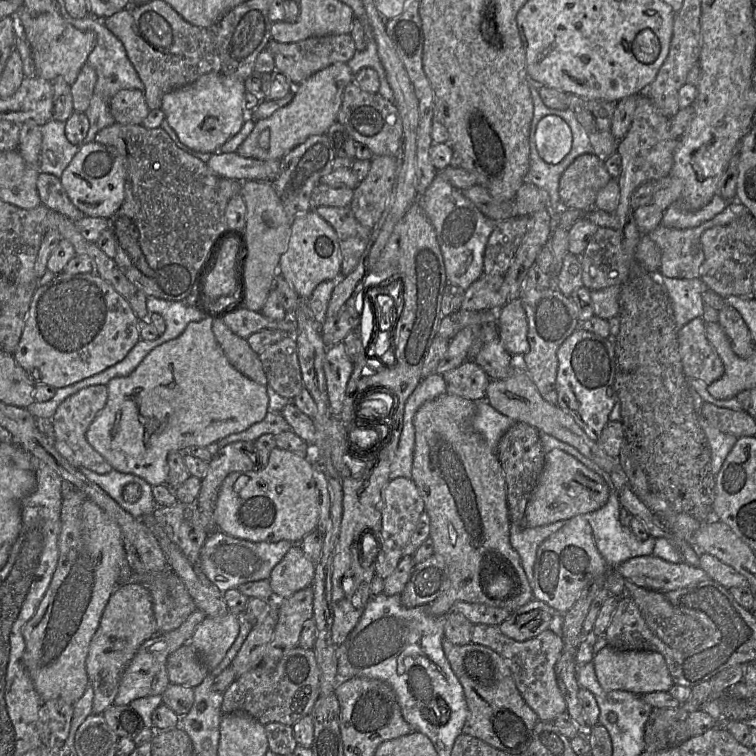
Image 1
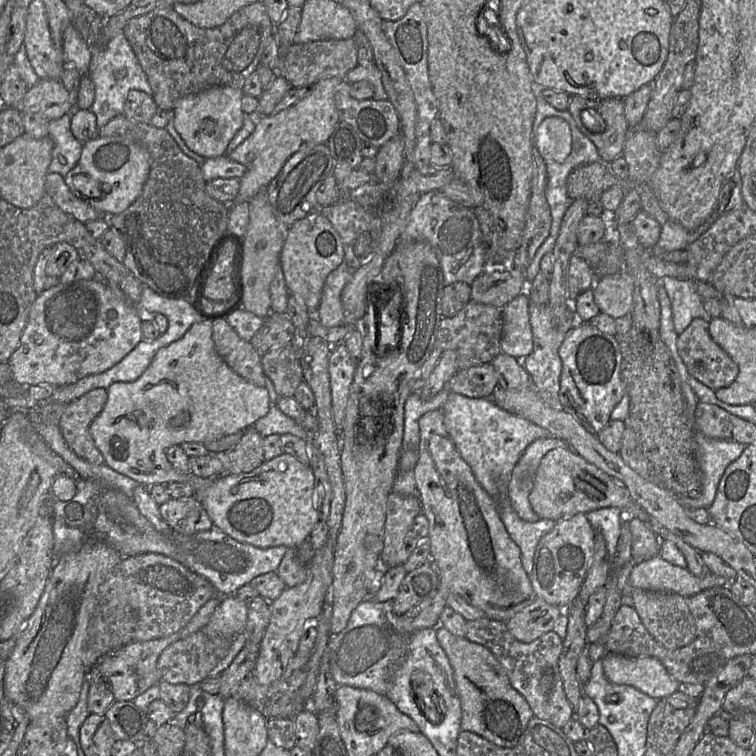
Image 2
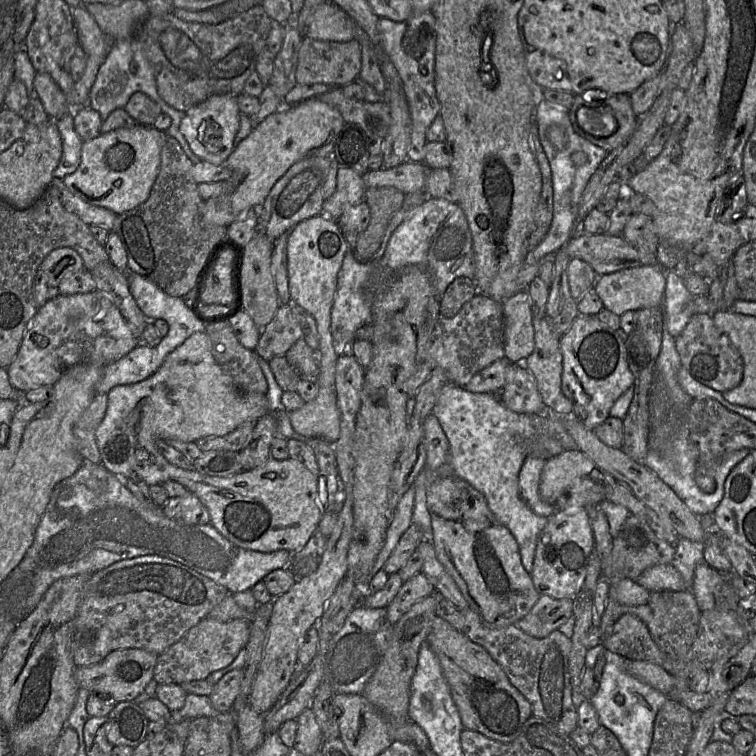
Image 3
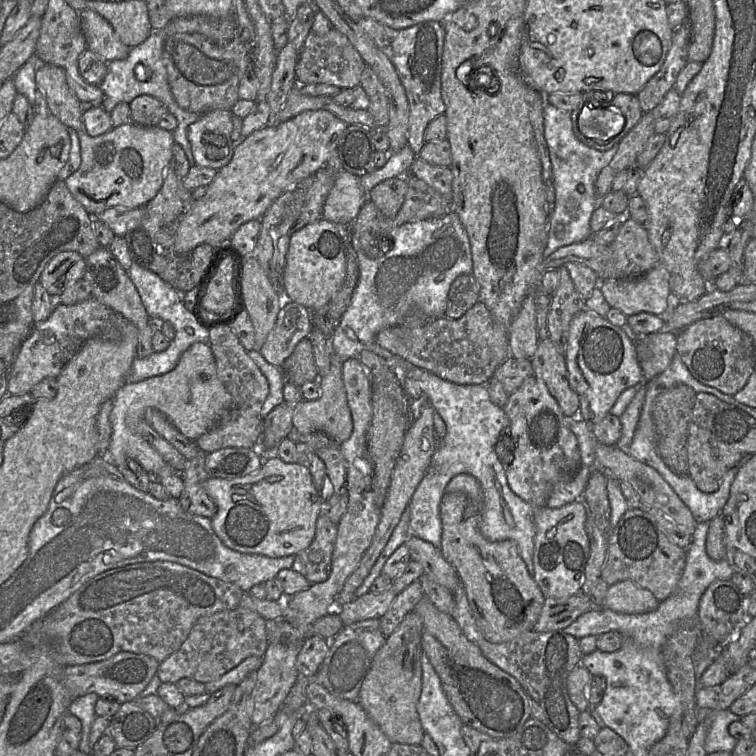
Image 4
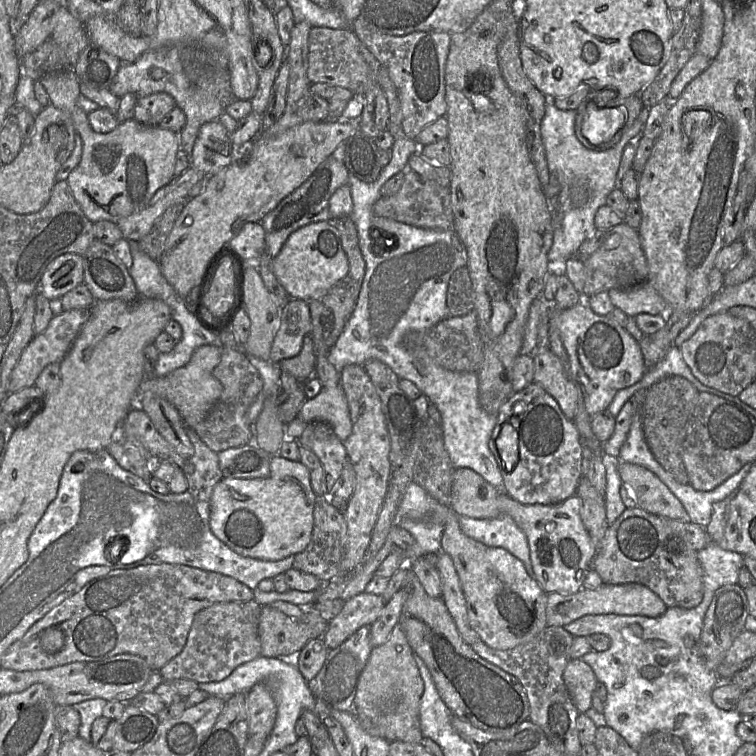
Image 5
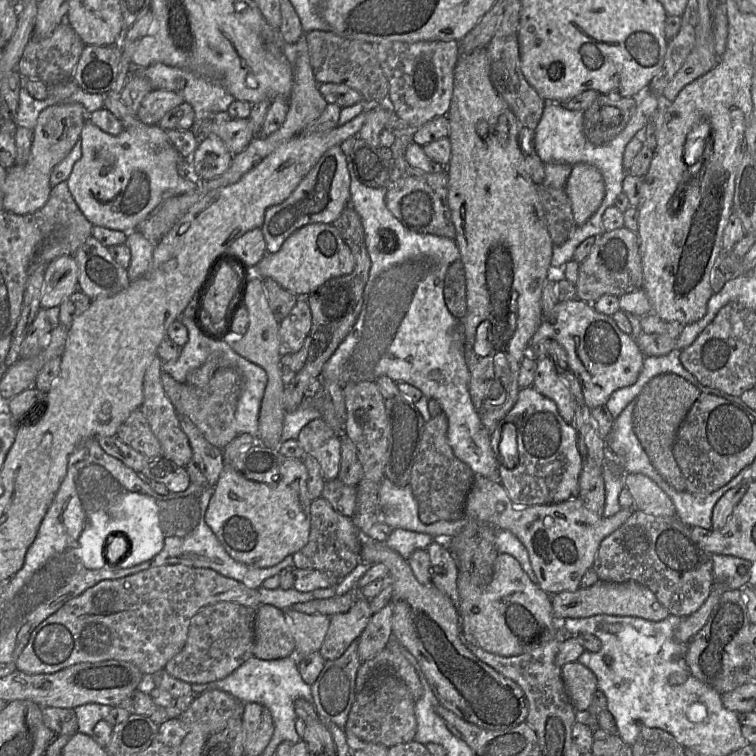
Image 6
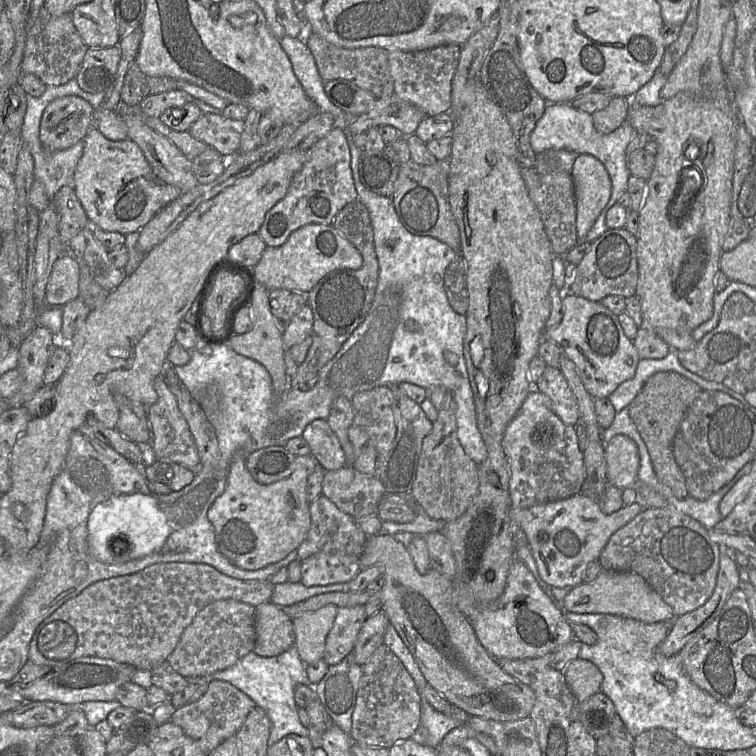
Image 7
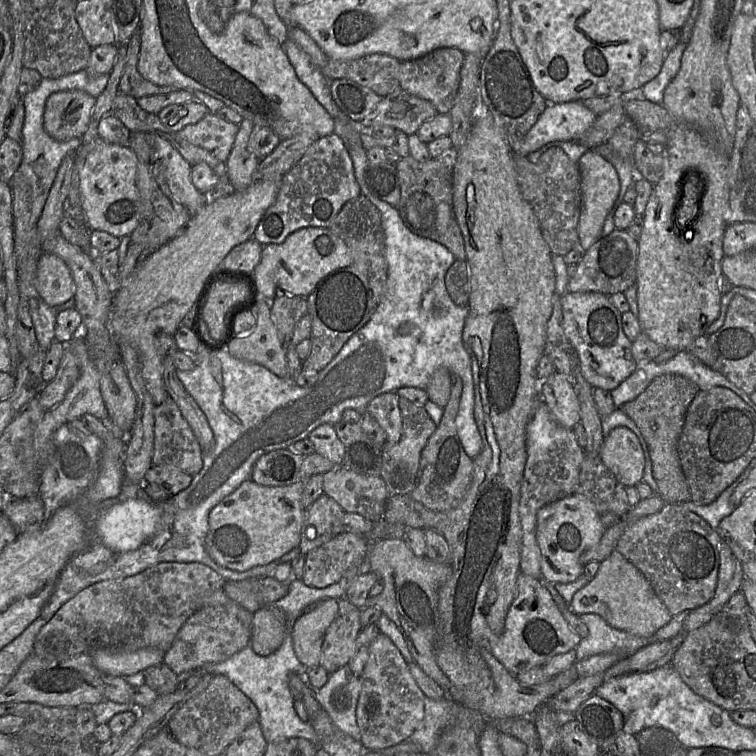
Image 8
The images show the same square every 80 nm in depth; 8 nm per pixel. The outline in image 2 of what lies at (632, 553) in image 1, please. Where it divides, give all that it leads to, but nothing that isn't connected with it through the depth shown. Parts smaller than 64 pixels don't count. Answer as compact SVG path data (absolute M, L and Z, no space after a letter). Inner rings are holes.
M604 507L585 514L593 529L604 537L612 564L612 558L617 552L625 512L618 507Z

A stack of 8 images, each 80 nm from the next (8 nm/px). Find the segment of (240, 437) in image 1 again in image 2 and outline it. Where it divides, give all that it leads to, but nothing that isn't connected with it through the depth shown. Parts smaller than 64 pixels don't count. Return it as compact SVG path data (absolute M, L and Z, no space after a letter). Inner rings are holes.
M272 405L268 413L252 426L262 437L277 434L292 434L304 440L311 440L311 433L296 421L282 413L277 405Z

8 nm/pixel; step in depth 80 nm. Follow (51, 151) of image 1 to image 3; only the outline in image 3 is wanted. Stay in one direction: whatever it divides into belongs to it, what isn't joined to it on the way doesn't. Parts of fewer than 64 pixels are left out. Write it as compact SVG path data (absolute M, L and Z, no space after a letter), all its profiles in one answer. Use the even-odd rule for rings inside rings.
M72 105L68 114L58 120L54 120L62 138L63 151L60 163L53 171L53 175L62 180L67 175L75 172L81 161L83 141L74 129L73 117L75 117L79 110L90 107L83 107L82 105Z

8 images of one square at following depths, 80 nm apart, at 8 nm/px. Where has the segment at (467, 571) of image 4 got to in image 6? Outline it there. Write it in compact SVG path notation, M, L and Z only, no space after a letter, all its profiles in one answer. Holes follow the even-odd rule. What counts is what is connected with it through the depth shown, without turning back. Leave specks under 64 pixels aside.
M499 553L494 562L493 577L485 588L472 584L470 575L458 570L458 610L465 642L504 657L518 656L561 637L561 621L554 618L551 595L536 585L519 561Z

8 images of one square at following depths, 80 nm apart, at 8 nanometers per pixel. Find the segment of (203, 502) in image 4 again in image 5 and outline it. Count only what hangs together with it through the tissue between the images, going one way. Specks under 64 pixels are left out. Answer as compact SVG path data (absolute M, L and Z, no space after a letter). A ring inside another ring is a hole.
M186 426L186 434L194 447L193 456L182 467L187 491L196 500L209 502L213 488L223 478L218 453L202 442L193 428Z

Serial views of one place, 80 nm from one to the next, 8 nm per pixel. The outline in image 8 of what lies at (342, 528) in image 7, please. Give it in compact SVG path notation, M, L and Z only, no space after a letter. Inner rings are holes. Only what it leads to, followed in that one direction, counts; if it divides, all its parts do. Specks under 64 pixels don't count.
M324 493L315 500L305 510L301 540L298 545L300 553L306 555L341 533L344 513L340 505Z

